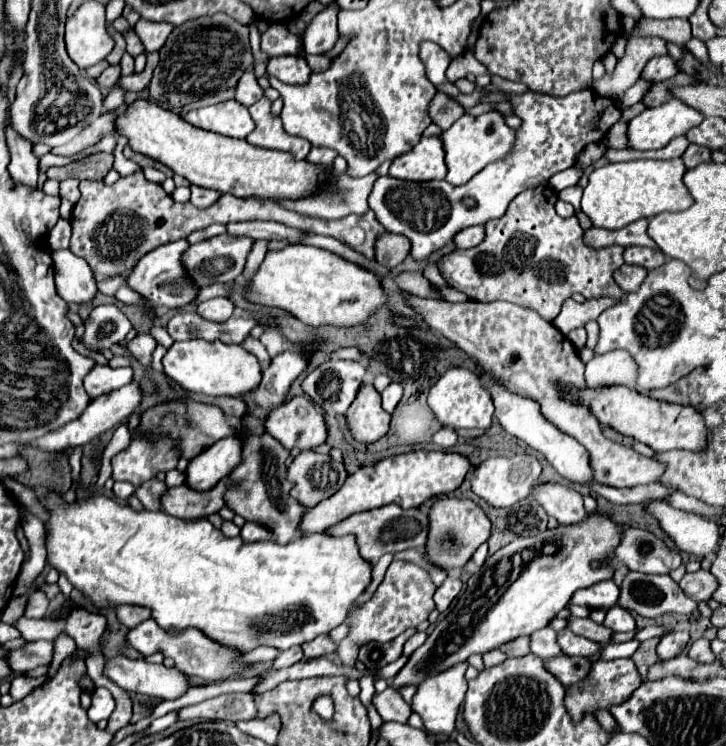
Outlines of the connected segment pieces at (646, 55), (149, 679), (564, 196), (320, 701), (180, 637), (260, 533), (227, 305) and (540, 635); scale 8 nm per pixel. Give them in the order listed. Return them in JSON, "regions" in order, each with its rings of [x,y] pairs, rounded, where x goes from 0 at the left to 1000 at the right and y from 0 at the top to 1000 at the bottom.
{"regions":[[[[872,50],[864,55],[861,74],[850,82],[847,95],[833,98],[825,109],[817,109],[817,119],[828,130],[839,130],[844,135],[855,133],[855,127],[880,106],[888,84],[902,74],[919,74],[916,52],[910,50]]],[[[158,878],[145,886],[142,905],[178,929],[213,937],[244,937],[260,924],[258,908],[247,897],[208,891],[197,881],[178,883],[172,878]]],[[[782,251],[769,257],[769,265],[787,272],[792,277],[792,283],[798,283],[798,269],[800,269],[800,251]]],[[[448,932],[438,934],[430,944],[430,950],[444,962],[455,966],[460,958],[457,936]]],[[[202,830],[202,832],[191,835],[186,843],[180,843],[175,849],[175,862],[178,862],[180,870],[191,873],[197,881],[211,878],[213,873],[222,873],[227,881],[236,881],[241,886],[241,891],[258,908],[274,908],[274,910],[280,910],[285,916],[313,910],[313,908],[326,905],[332,897],[340,894],[340,891],[324,886],[329,881],[329,875],[315,873],[313,867],[285,857],[274,843],[255,843],[252,849],[233,849],[233,846],[222,843],[211,830]]],[[[337,701],[332,709],[332,723],[337,728],[348,728],[348,725],[365,725],[365,723],[376,723],[376,714],[357,704],[357,701]]],[[[296,398],[271,412],[271,420],[288,430],[313,430],[321,422],[324,409],[313,398]]],[[[759,840],[737,846],[731,851],[731,875],[737,875],[745,883],[756,883],[756,881],[773,878],[773,870],[767,865],[767,849]]]]}

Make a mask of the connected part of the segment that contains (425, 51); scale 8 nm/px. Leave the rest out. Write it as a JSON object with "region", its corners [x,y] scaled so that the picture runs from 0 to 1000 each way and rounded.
{"region":[[[585,55],[577,60],[577,79],[583,79],[583,87],[588,90],[588,106],[594,106],[594,111],[607,114],[613,111],[613,92],[618,90],[621,76],[599,58]]]}

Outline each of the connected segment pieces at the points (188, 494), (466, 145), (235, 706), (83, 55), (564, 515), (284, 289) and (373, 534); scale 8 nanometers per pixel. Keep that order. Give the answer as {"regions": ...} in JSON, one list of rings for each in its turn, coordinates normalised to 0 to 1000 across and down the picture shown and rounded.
{"regions":[[[[304,642],[291,658],[266,658],[263,653],[238,653],[222,664],[222,685],[244,696],[271,696],[299,688],[310,680],[310,642]]],[[[685,149],[665,151],[660,157],[638,154],[629,160],[621,173],[607,178],[610,194],[613,194],[613,218],[616,218],[616,243],[621,248],[638,248],[643,245],[654,232],[660,232],[668,221],[690,213],[704,202],[704,194],[709,189],[709,176],[701,173]]],[[[313,929],[285,937],[274,945],[252,948],[244,953],[244,964],[280,964],[280,966],[332,966],[348,964],[354,956],[348,942],[348,929]]],[[[120,1],[92,25],[90,63],[109,92],[120,92],[150,74],[156,52],[145,39],[145,7]]],[[[742,647],[734,653],[731,666],[764,693],[770,701],[798,701],[809,693],[803,680],[803,666],[792,655],[784,655],[770,647]]],[[[398,328],[384,336],[368,336],[354,366],[343,377],[337,401],[343,406],[390,414],[428,438],[481,438],[503,430],[522,409],[528,409],[530,393],[514,366],[475,350],[470,342],[439,331]]],[[[530,677],[522,682],[503,685],[503,688],[489,688],[467,698],[461,706],[453,706],[448,714],[461,717],[461,720],[489,717],[494,744],[500,744],[506,755],[519,755],[519,749],[528,747],[530,741],[550,741],[566,733],[583,736],[585,717],[588,717],[588,690],[583,682],[555,682],[550,677]]]]}

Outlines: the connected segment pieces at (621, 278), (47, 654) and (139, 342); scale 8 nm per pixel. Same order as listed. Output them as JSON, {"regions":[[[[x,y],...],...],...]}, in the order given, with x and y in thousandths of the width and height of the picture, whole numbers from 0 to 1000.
{"regions":[[[[858,355],[844,369],[847,379],[858,387],[858,393],[875,390],[886,379],[888,371],[891,371],[891,363],[886,358],[877,358],[877,355]]],[[[37,859],[29,870],[10,873],[7,883],[21,902],[37,902],[54,891],[67,891],[70,878],[73,878],[70,859],[45,859],[45,862]]],[[[189,449],[180,460],[178,460],[178,471],[180,476],[197,489],[205,492],[208,489],[208,476],[216,465],[216,457],[208,449]]]]}

